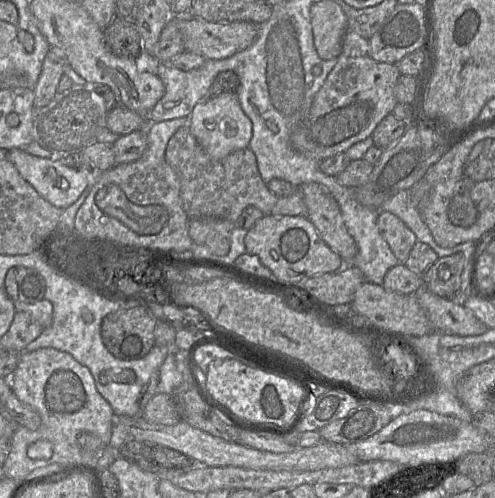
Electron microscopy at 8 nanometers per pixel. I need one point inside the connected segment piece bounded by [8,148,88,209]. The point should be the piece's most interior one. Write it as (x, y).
(60, 185)

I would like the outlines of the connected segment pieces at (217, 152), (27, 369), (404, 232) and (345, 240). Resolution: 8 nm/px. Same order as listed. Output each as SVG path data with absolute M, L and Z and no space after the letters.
M236 92L203 99L195 105L189 119L191 133L203 149L215 159L224 158L233 151L249 147L253 125L244 113Z
M41 348L32 352L23 352L10 377L12 390L21 402L33 408L41 417L38 430L31 431L24 426L15 426L12 435L12 447L4 463L2 476L19 481L26 476L45 477L66 468L76 466L95 466L103 452L86 452L76 442L79 434L92 433L109 444L113 427L114 411L111 405L97 391L90 370L76 361L70 354L55 348Z
M385 210L379 212L377 226L399 262L405 263L417 242L413 231L399 217Z
M317 182L304 183L295 188L301 188L307 207L306 216L322 239L346 264L351 264L358 247L348 233L339 204L330 191Z

